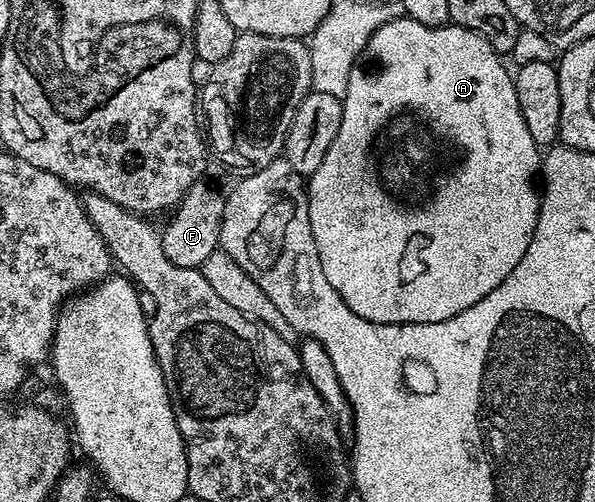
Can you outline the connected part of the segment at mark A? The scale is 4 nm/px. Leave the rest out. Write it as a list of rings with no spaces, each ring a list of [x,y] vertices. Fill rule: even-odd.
[[[408,16],[383,24],[383,28],[367,40],[365,53],[351,72],[351,80],[341,103],[343,120],[339,132],[323,164],[307,182],[311,236],[315,236],[315,248],[319,248],[319,264],[323,264],[323,273],[331,288],[343,296],[343,304],[347,304],[355,316],[388,326],[451,320],[476,302],[482,302],[491,291],[507,281],[513,269],[521,266],[537,227],[539,167],[543,158],[535,140],[531,140],[531,132],[527,132],[527,124],[519,108],[519,96],[515,96],[510,67],[505,67],[501,62],[504,62],[502,55],[495,53],[483,36],[467,28],[452,24],[428,26]]]

